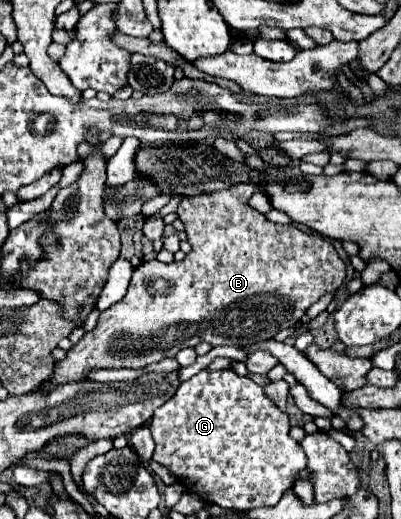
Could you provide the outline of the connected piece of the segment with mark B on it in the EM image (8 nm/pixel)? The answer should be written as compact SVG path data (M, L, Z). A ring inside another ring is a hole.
M237 182L235 186L229 186L227 190L219 190L217 194L197 194L197 196L187 196L183 198L183 202L179 204L179 210L177 210L177 216L179 220L183 222L185 226L185 232L187 232L187 240L191 244L191 252L181 260L181 262L171 262L171 264L163 264L159 260L151 260L151 262L143 262L137 270L133 270L133 278L129 282L129 288L127 288L127 294L121 302L117 302L115 306L107 308L101 312L99 316L99 322L95 326L95 330L91 332L85 332L85 336L67 352L67 356L63 360L59 360L55 364L55 374L51 374L51 378L47 382L43 382L37 390L43 390L47 394L47 390L51 390L51 386L59 386L59 384L67 384L67 382L83 382L87 380L87 374L93 372L93 370L101 370L101 368L143 368L151 362L159 362L163 358L173 358L179 350L183 348L189 348L189 346L197 346L199 342L209 342L211 346L247 346L247 344L253 344L257 340L263 340L263 338L273 338L277 332L285 330L285 328L293 328L299 324L299 320L303 318L305 310L315 304L321 296L325 294L331 294L335 292L343 278L345 278L345 264L343 260L339 258L337 250L333 248L333 244L321 236L315 236L315 234L307 234L303 230L299 230L297 226L293 224L275 224L275 222L269 222L265 214L257 212L255 208L251 208L247 204L247 200L259 192L259 184L255 182ZM155 336L163 336L165 340L165 346L155 346L153 344L153 338Z

